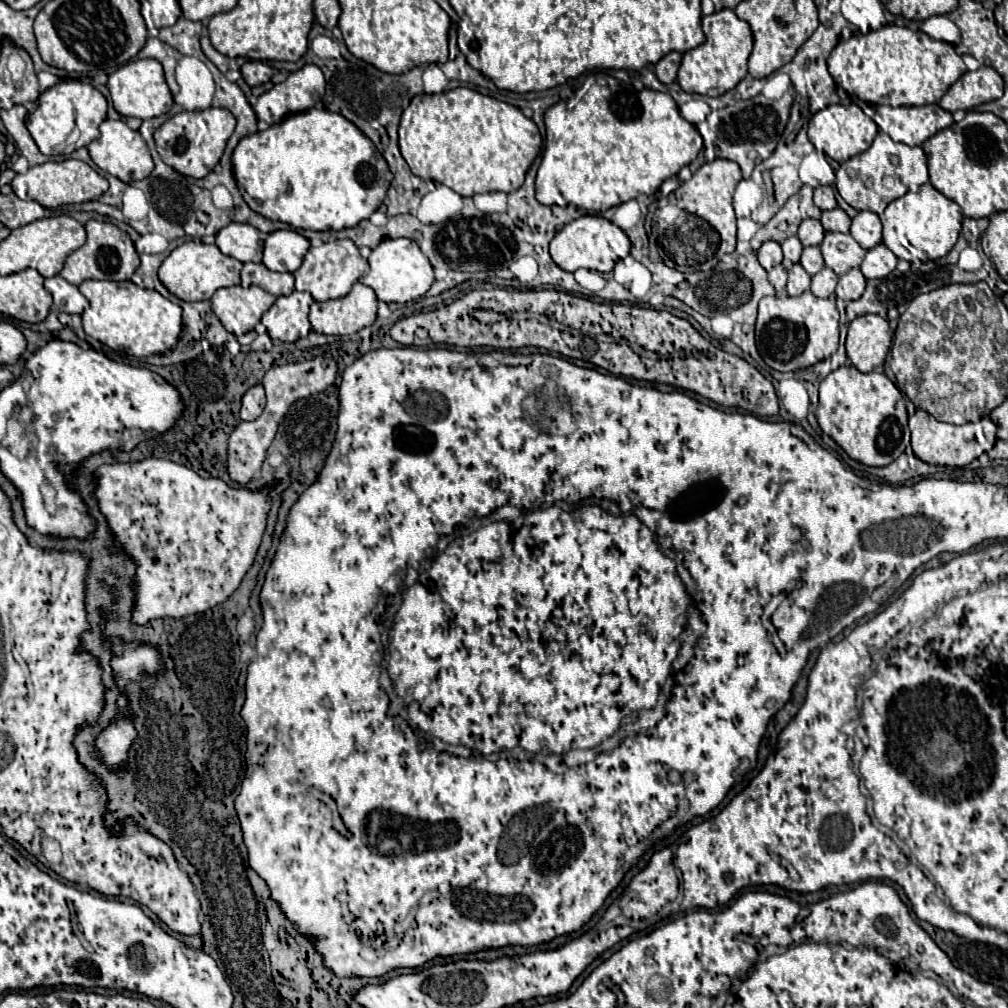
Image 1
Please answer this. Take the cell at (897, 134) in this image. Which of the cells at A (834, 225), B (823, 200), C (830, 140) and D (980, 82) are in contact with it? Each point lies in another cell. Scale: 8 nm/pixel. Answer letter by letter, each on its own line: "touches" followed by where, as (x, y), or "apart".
A: apart
B: apart
C: touches (874, 122)
D: touches (945, 109)

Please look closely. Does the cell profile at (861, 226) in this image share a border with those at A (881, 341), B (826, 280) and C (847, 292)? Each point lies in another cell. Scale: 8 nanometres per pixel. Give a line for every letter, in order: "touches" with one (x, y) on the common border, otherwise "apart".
A: apart
B: apart
C: apart

